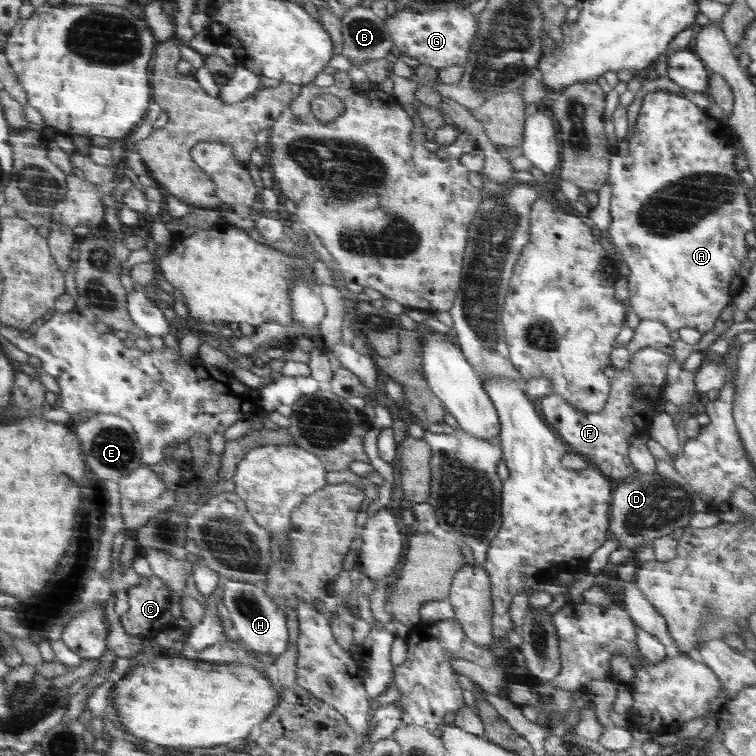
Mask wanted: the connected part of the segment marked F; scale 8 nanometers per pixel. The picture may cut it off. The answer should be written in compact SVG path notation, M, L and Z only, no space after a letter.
M646 346L636 352L636 354L630 356L630 363L623 370L618 370L612 366L604 369L606 378L610 378L610 394L609 401L606 402L606 406L601 412L582 412L572 407L566 399L562 399L562 395L554 395L553 393L539 399L540 408L546 422L558 430L558 434L561 435L562 440L566 442L573 452L585 456L590 462L590 466L602 470L602 474L606 475L606 478L611 478L615 484L625 481L628 477L632 477L637 473L634 465L629 459L629 448L634 438L649 432L652 426L652 420L654 420L655 414L658 413L656 408L656 398L664 398L664 391L668 384L668 372L672 357L665 354L664 351L656 348L650 348Z

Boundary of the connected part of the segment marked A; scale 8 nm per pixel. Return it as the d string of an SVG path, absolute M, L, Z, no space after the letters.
M661 90L648 93L643 97L638 118L634 127L634 133L628 139L628 154L610 159L609 184L612 187L612 196L609 202L609 211L612 215L612 222L607 230L612 237L612 242L616 250L622 254L628 268L630 276L628 279L629 301L631 310L641 320L660 321L671 332L680 328L695 328L702 334L712 331L714 322L718 320L720 312L732 302L732 298L740 292L742 278L740 268L742 262L748 258L746 254L746 234L754 228L754 218L750 214L748 198L746 198L746 188L740 182L740 176L734 166L734 150L730 146L730 133L725 124L714 117L704 114L700 107L694 102L686 100L684 94L679 96L672 92L662 92Z

